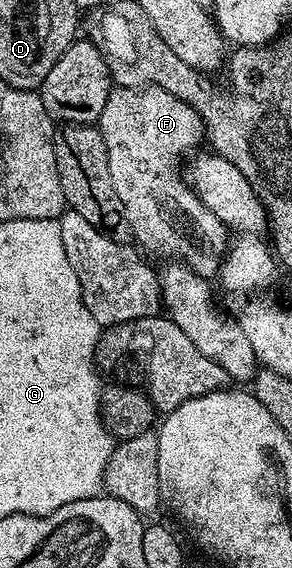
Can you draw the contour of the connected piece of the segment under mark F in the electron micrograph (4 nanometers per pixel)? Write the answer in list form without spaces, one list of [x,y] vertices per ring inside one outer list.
[[[156,85],[138,89],[116,87],[106,99],[106,107],[102,107],[98,128],[106,143],[110,179],[114,179],[114,191],[118,191],[118,199],[122,199],[126,207],[135,244],[145,245],[156,253],[165,253],[165,258],[189,265],[200,277],[215,278],[228,251],[230,229],[218,219],[218,215],[214,215],[214,211],[200,202],[200,196],[182,176],[182,165],[180,169],[180,157],[195,154],[199,150],[196,148],[205,144],[206,126],[200,112]]]

